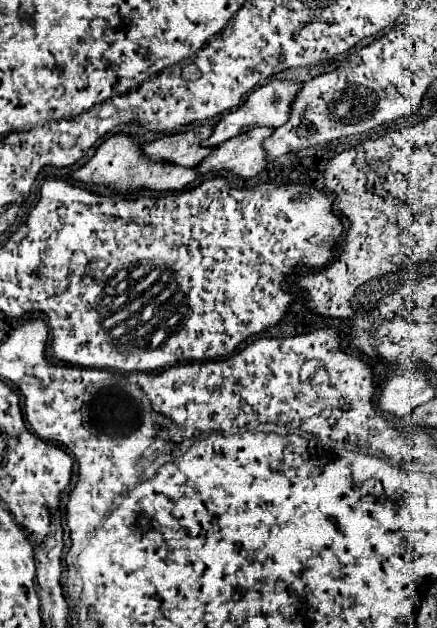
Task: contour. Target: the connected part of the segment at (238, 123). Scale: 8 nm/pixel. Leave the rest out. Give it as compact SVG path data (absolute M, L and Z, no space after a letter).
M274 80L274 82L268 82L260 88L256 88L242 106L238 106L236 110L224 114L220 118L220 122L214 126L214 132L210 134L210 138L206 138L202 144L208 146L208 148L216 148L218 144L234 138L234 136L240 136L252 128L258 128L258 126L268 126L268 128L278 128L284 124L284 120L288 120L290 116L290 104L296 96L296 92L300 90L302 84L296 84L296 82L280 82L280 80Z

